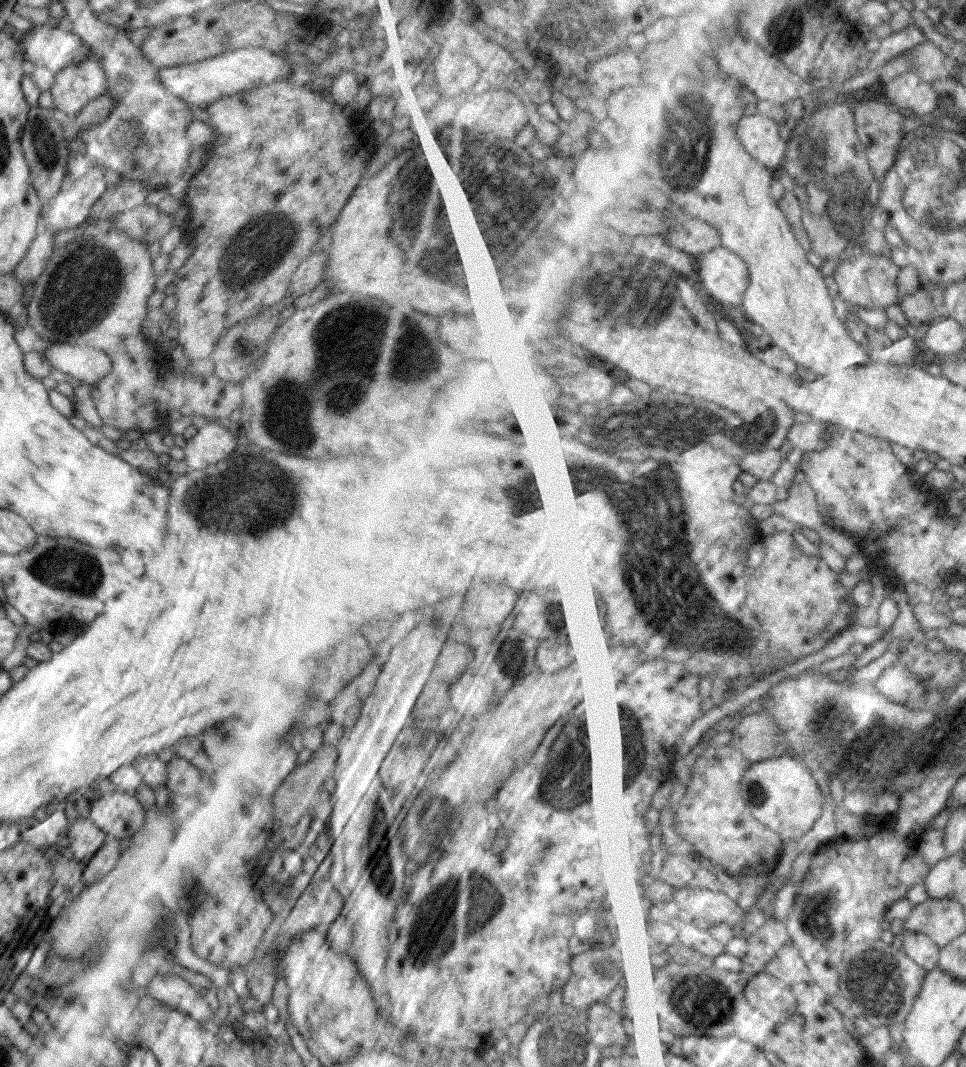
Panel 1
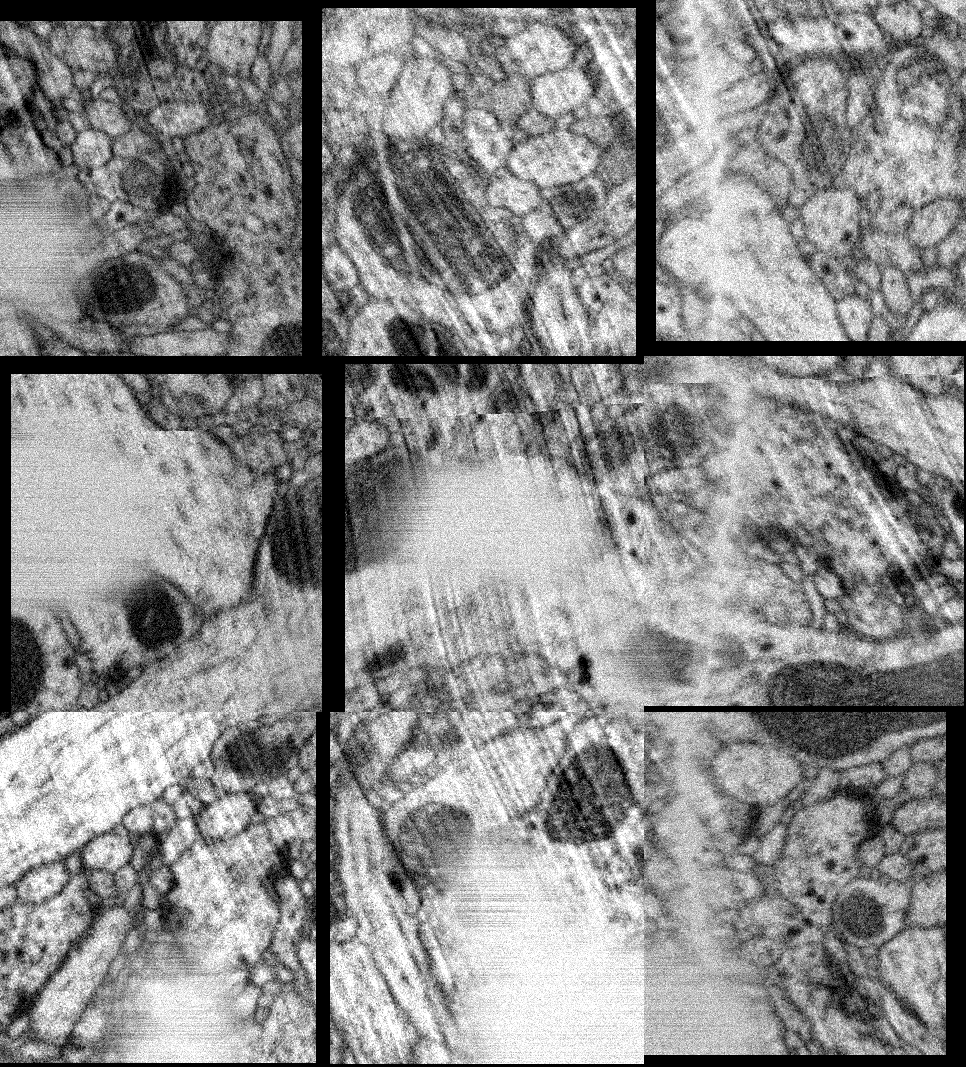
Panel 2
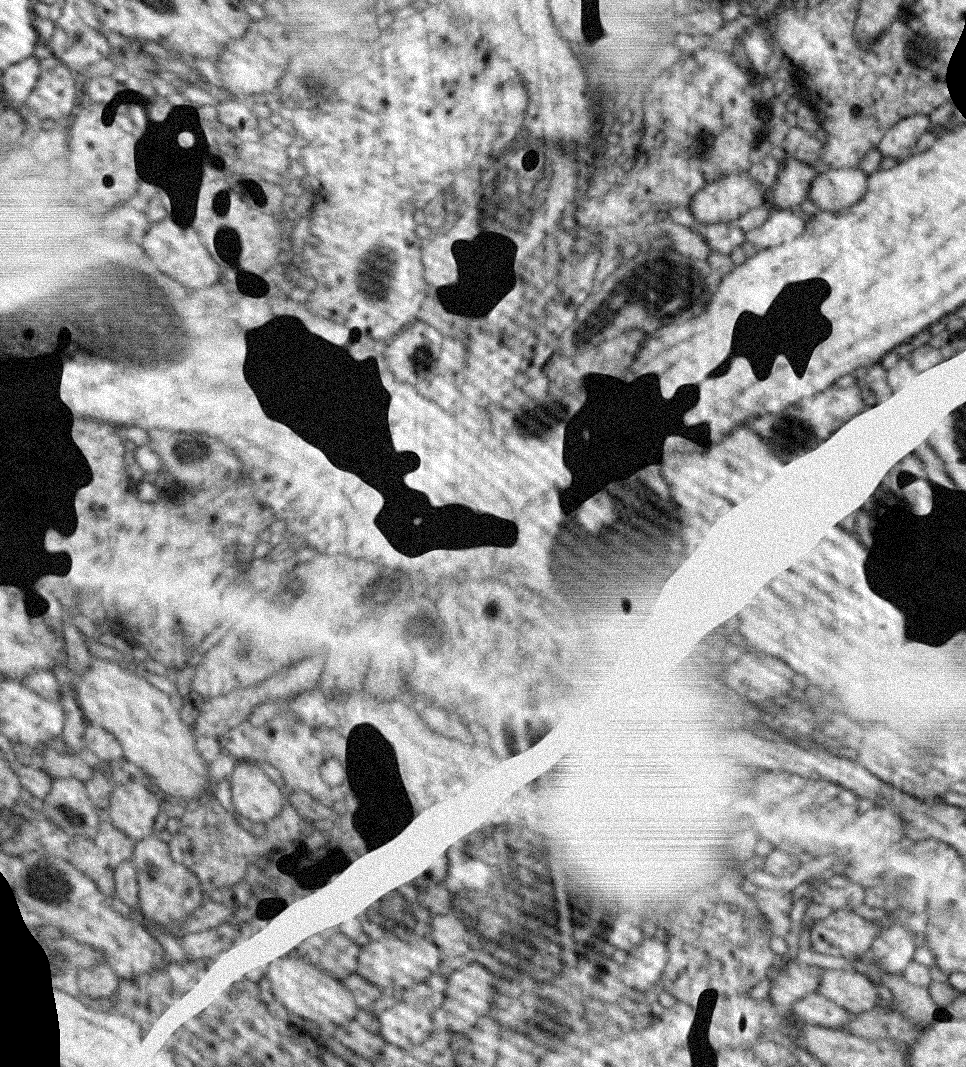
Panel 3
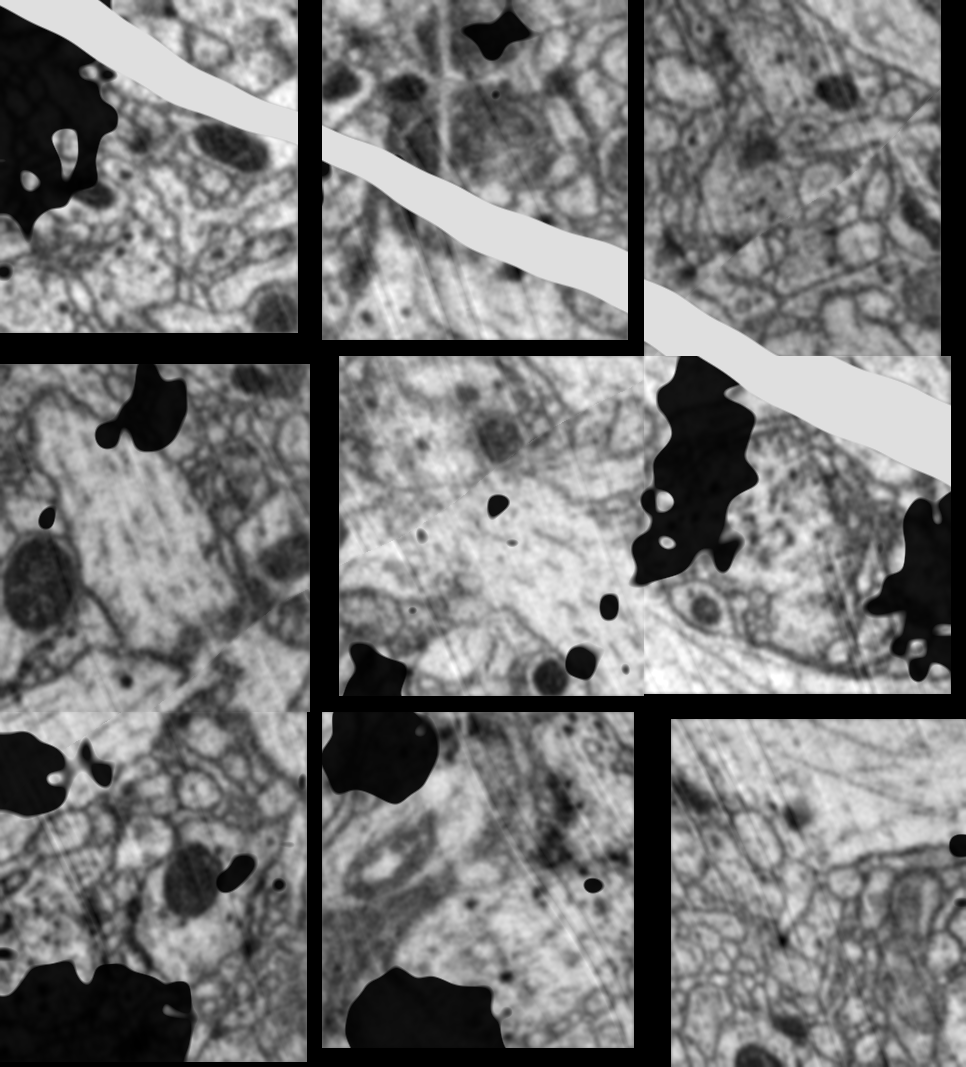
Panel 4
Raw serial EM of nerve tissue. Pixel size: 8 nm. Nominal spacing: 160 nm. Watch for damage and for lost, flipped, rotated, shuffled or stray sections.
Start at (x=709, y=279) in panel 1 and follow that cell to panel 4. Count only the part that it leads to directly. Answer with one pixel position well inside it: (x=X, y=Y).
(x=747, y=254)

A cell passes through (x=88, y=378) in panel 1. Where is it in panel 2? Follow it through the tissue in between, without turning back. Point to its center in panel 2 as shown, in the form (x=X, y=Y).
(x=204, y=344)

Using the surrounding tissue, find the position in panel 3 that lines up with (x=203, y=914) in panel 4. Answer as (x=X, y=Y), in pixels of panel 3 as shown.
(x=686, y=117)

